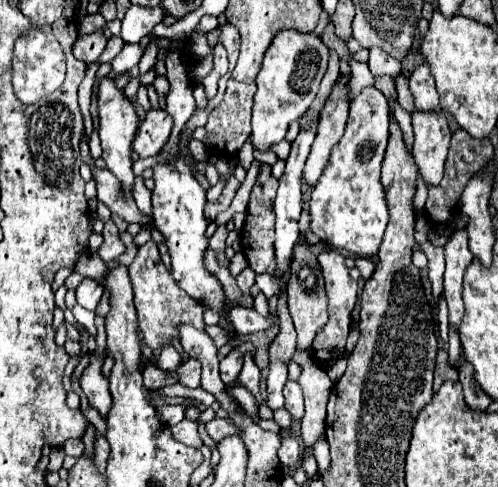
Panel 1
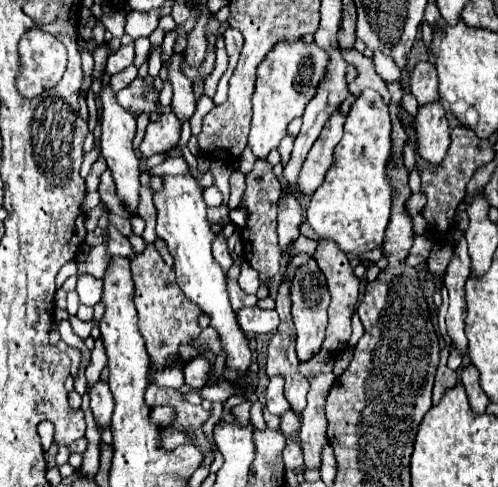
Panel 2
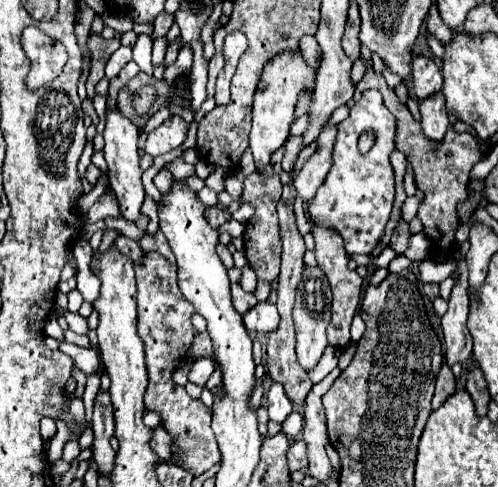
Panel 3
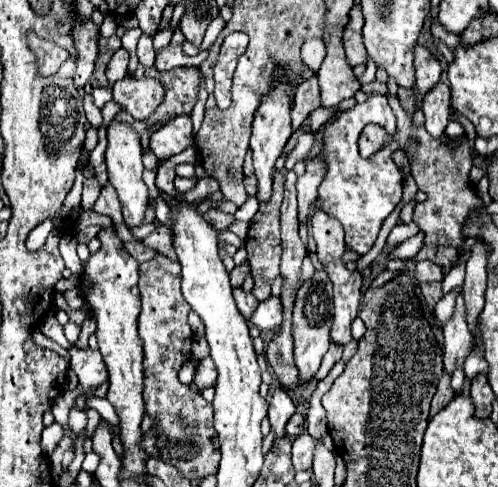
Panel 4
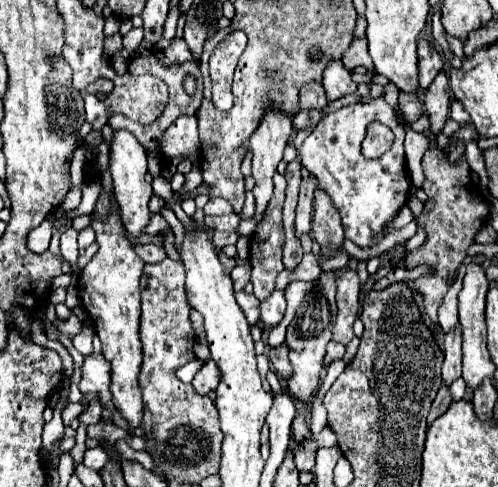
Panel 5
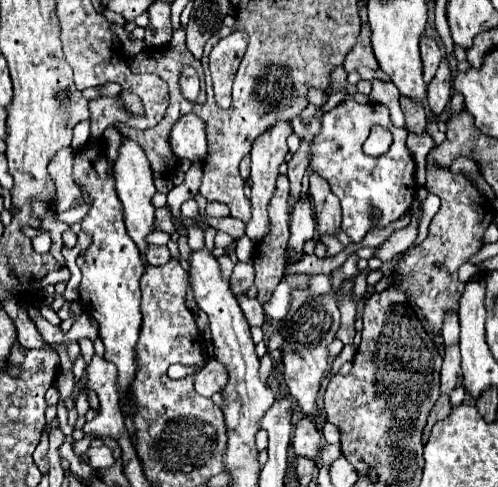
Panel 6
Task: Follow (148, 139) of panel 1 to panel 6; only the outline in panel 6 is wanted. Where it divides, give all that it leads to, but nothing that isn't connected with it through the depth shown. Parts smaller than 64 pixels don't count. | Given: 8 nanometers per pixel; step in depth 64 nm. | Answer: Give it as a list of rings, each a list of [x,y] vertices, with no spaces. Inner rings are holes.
[[[194,112],[182,116],[170,132],[170,142],[172,142],[172,152],[178,158],[186,158],[194,164],[202,162],[208,152],[204,120],[200,120]]]

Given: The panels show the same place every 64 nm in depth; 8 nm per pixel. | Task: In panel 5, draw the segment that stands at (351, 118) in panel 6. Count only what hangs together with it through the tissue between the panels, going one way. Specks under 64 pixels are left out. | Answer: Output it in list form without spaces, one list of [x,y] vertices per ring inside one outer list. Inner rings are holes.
[[[380,98],[368,104],[350,104],[326,114],[310,134],[302,164],[318,178],[320,188],[328,192],[334,206],[340,210],[344,234],[356,246],[372,246],[372,236],[378,234],[388,220],[396,218],[408,202],[412,180],[404,154],[404,128],[396,124],[394,110]],[[370,122],[386,124],[396,136],[394,146],[384,156],[374,160],[366,160],[360,152],[360,144],[366,138],[366,128]]]

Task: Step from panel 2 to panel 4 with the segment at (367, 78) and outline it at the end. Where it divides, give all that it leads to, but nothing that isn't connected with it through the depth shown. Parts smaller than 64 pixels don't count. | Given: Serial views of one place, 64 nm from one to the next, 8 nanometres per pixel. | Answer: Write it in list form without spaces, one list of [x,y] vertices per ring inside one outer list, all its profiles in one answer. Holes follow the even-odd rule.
[[[370,82],[370,84],[362,84],[362,90],[368,94],[384,95],[390,100],[390,106],[398,118],[398,132],[394,134],[394,138],[398,138],[401,150],[403,150],[412,166],[412,176],[418,184],[418,188],[428,196],[426,202],[416,204],[414,208],[414,222],[420,226],[420,230],[426,234],[424,246],[422,250],[412,258],[412,264],[416,264],[416,260],[432,260],[434,264],[438,264],[444,272],[450,272],[452,266],[462,258],[462,244],[464,244],[464,226],[470,220],[472,212],[482,210],[482,200],[480,196],[474,192],[468,174],[472,170],[472,158],[470,158],[470,146],[468,140],[462,142],[460,148],[456,148],[454,152],[450,152],[448,136],[440,136],[434,138],[426,132],[426,128],[414,128],[412,126],[412,118],[402,110],[402,106],[398,104],[398,98],[390,98],[390,93],[386,84],[381,82]],[[408,138],[418,138],[420,146],[416,150],[416,154],[410,156],[408,150]]]

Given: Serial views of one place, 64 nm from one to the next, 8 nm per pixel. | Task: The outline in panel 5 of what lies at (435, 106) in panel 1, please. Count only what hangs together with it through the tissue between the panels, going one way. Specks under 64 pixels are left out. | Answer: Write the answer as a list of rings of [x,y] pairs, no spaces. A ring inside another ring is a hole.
[[[418,40],[418,68],[420,68],[420,88],[428,88],[436,74],[442,70],[444,60],[428,40]]]

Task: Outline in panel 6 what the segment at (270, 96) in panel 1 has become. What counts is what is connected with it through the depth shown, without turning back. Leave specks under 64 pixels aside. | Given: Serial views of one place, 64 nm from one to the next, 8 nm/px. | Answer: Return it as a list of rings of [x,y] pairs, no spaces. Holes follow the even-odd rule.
[[[278,122],[276,126],[272,126],[266,134],[258,136],[254,140],[254,148],[252,148],[252,218],[246,224],[246,236],[258,244],[266,234],[268,234],[268,204],[272,198],[272,192],[276,190],[276,180],[280,176],[280,164],[284,162],[286,154],[288,154],[288,146],[286,146],[286,138],[292,134],[292,126],[288,122]]]

